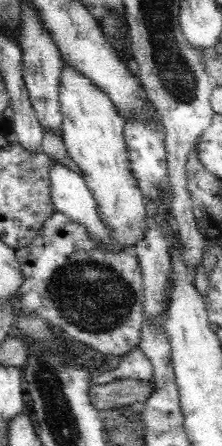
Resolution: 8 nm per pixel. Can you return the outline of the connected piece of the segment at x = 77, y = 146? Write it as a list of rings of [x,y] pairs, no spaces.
[[[63,63],[60,71],[58,100],[63,120],[62,140],[67,153],[80,167],[87,188],[98,201],[99,216],[112,229],[112,237],[126,251],[134,252],[133,248],[141,243],[151,226],[146,214],[148,203],[144,201],[131,171],[123,116],[109,94],[71,64]]]

